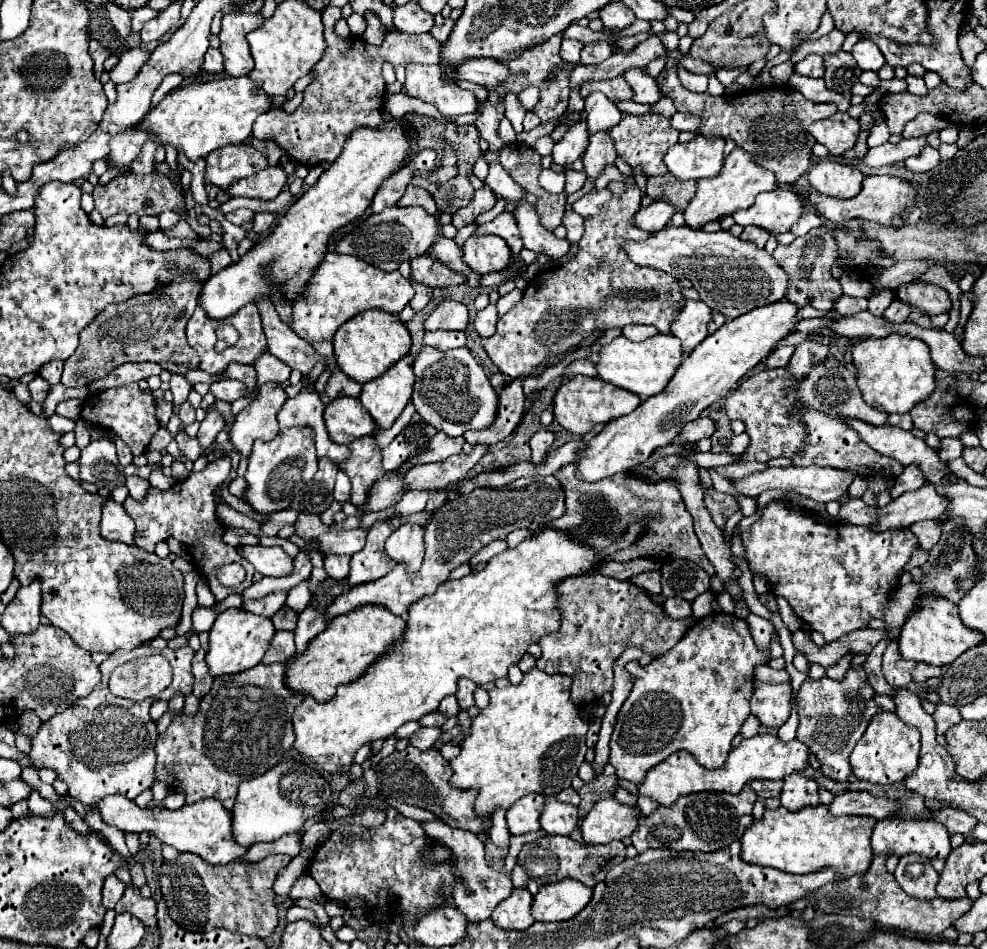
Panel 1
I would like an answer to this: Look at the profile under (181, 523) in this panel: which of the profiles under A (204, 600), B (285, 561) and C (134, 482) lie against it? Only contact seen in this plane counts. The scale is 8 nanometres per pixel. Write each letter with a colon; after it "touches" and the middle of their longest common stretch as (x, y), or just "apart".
A: touches (210, 588)
B: touches (245, 559)
C: touches (142, 499)

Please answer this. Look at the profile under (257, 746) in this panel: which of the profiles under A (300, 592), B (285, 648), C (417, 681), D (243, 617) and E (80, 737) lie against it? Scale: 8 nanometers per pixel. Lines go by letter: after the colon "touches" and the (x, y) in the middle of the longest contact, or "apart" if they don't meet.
A: apart
B: touches (272, 663)
C: touches (292, 723)
D: touches (237, 672)
E: touches (155, 757)

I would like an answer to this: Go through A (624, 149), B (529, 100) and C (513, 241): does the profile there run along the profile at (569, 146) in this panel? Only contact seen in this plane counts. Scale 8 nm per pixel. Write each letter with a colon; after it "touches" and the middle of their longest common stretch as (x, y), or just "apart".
A: apart
B: apart
C: apart

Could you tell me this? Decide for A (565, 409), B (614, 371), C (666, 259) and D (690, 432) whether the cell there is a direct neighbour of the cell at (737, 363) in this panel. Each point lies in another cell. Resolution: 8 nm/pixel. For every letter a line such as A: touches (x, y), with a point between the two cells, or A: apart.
A: touches (623, 414)
B: touches (668, 382)
C: touches (755, 308)
D: touches (685, 424)

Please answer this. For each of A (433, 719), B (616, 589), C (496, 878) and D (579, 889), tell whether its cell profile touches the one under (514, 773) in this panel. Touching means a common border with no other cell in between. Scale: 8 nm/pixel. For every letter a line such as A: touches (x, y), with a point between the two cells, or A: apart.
A: apart
B: touches (565, 675)
C: apart
D: apart

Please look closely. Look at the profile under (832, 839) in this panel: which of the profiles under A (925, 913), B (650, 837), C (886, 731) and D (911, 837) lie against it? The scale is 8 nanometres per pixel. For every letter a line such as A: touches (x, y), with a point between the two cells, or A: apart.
A: touches (860, 873)
B: touches (747, 828)
C: apart
D: touches (870, 837)

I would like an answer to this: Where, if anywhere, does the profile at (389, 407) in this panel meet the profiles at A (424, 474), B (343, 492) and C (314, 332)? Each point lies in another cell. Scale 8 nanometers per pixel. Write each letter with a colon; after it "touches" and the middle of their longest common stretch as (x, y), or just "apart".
A: apart
B: apart
C: apart

